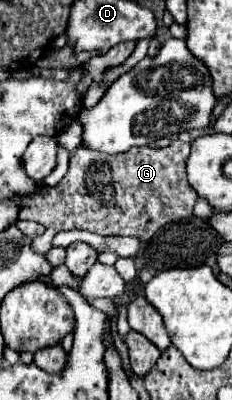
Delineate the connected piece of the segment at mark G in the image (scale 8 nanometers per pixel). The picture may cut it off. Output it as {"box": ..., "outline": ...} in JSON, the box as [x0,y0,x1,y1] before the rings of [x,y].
{"box":[19,141,197,255],"outline":[[[173,141],[165,149],[129,149],[117,157],[105,153],[89,153],[77,149],[71,155],[69,171],[63,185],[45,187],[23,199],[19,219],[29,219],[45,225],[45,233],[33,239],[33,249],[45,255],[51,249],[51,239],[59,231],[85,229],[97,235],[129,235],[137,239],[151,239],[157,229],[171,221],[193,215],[197,193],[185,177],[185,161],[189,157],[189,143]]]}

